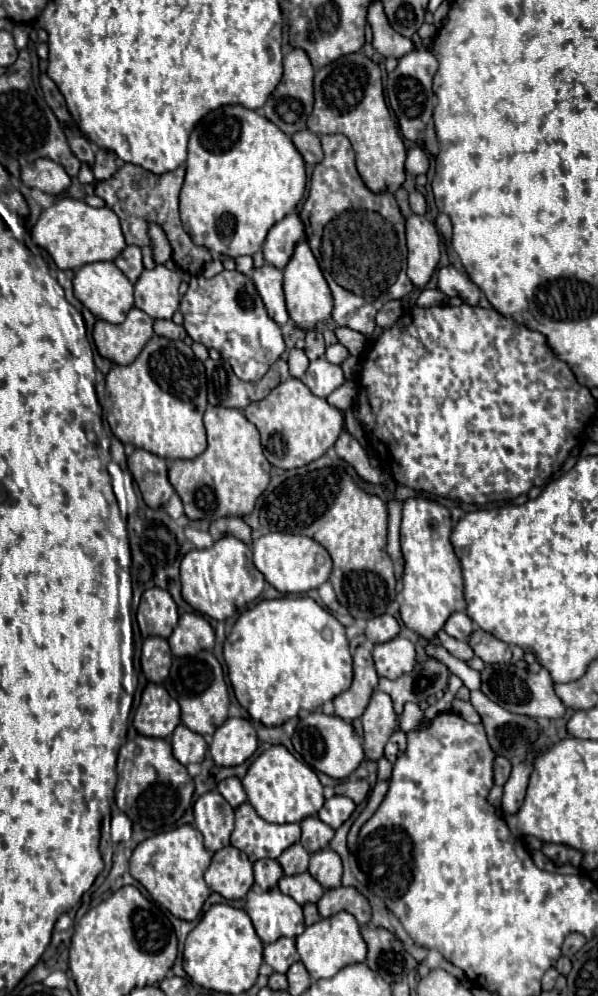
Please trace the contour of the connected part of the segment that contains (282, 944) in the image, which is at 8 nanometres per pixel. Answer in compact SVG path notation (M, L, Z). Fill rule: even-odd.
M279 939L279 941L271 943L271 945L265 945L263 959L265 959L265 963L269 967L273 967L273 971L285 973L291 967L291 963L299 961L295 941L293 939Z

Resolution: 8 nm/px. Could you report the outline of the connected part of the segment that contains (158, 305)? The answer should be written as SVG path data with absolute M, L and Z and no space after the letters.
M157 265L135 283L135 307L143 309L153 319L171 319L179 309L179 285L183 281L181 271L169 271L165 265Z

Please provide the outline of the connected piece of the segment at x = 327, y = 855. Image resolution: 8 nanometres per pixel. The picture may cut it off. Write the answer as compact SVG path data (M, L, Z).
M323 849L311 855L309 861L309 873L313 879L319 881L323 889L335 889L341 885L341 859L335 851Z

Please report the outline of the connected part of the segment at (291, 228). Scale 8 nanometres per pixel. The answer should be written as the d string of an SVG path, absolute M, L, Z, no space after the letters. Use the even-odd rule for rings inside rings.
M291 213L279 223L275 223L275 227L271 227L263 245L263 257L277 269L285 269L285 265L295 253L295 247L301 241L305 241L303 223L297 213Z

